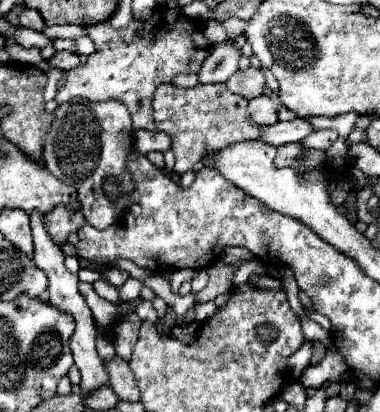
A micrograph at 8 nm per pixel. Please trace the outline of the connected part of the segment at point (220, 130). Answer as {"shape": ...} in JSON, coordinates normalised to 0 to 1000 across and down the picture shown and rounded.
{"shape":[[[421,204],[405,228],[405,296],[421,320],[453,335],[453,369],[463,379],[458,417],[484,422],[547,369],[584,364],[637,340],[674,340],[695,306],[668,301],[653,277],[653,243],[611,228],[595,204],[521,204],[511,214],[468,214],[458,204]]]}

